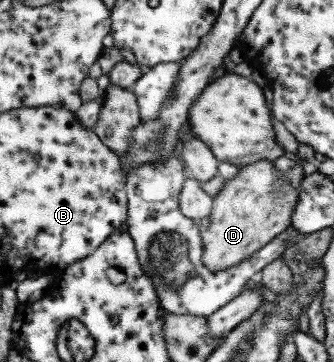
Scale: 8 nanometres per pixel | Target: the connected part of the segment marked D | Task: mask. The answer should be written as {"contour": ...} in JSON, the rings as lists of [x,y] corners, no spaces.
{"contour":[[[260,160],[237,169],[237,176],[223,180],[223,188],[212,197],[211,214],[198,223],[203,242],[201,262],[211,272],[234,267],[282,233],[290,225],[291,212],[297,202],[298,190],[273,168],[271,160]]]}

